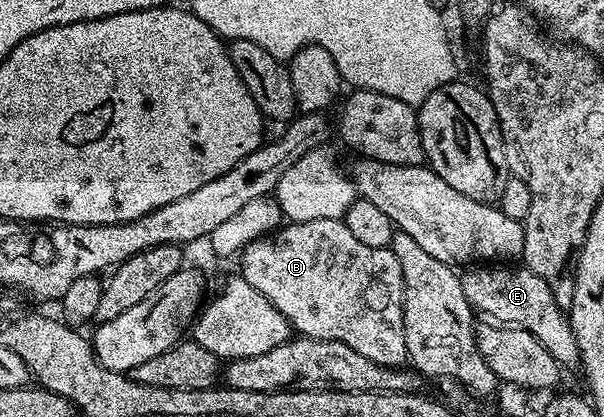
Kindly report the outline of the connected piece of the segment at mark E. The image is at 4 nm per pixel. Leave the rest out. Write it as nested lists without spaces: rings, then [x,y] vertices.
[[[476,266],[461,275],[463,291],[466,300],[471,304],[475,311],[488,314],[493,321],[506,326],[515,326],[530,332],[546,347],[551,355],[554,356],[561,367],[574,368],[580,366],[580,349],[578,348],[577,338],[572,330],[571,322],[568,321],[567,313],[563,307],[557,304],[557,300],[553,295],[552,286],[548,282],[542,280],[534,271],[528,267],[518,266],[518,268],[503,268],[500,266]]]

